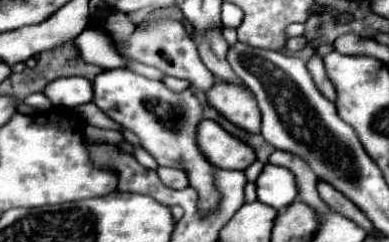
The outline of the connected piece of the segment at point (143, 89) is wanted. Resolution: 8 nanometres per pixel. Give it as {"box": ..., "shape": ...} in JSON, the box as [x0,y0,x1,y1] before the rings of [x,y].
{"box":[94,70,220,214],"shape":[[[104,70],[102,74],[98,74],[94,78],[94,104],[104,112],[108,114],[114,122],[118,122],[120,126],[132,130],[140,142],[142,142],[142,148],[148,150],[156,162],[160,166],[170,166],[170,168],[180,168],[186,172],[188,176],[188,186],[194,188],[198,192],[198,212],[200,214],[208,214],[212,210],[218,208],[220,204],[220,192],[218,188],[214,186],[214,172],[216,172],[216,166],[212,166],[208,162],[208,158],[200,152],[198,148],[198,142],[196,142],[196,130],[198,130],[198,124],[202,122],[202,106],[198,102],[198,98],[194,96],[194,92],[190,88],[182,90],[182,92],[172,92],[168,90],[162,82],[156,82],[156,80],[150,80],[150,78],[144,78],[136,72],[130,72],[130,70]]]}

